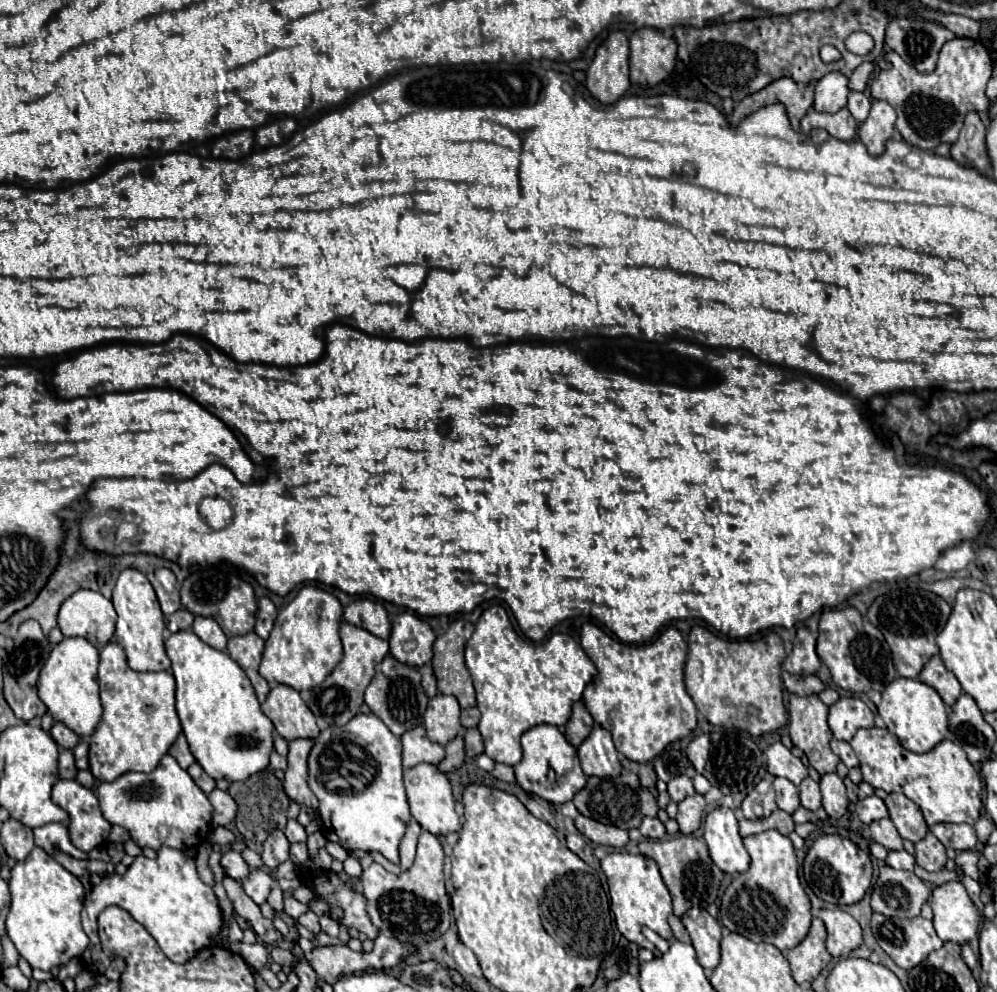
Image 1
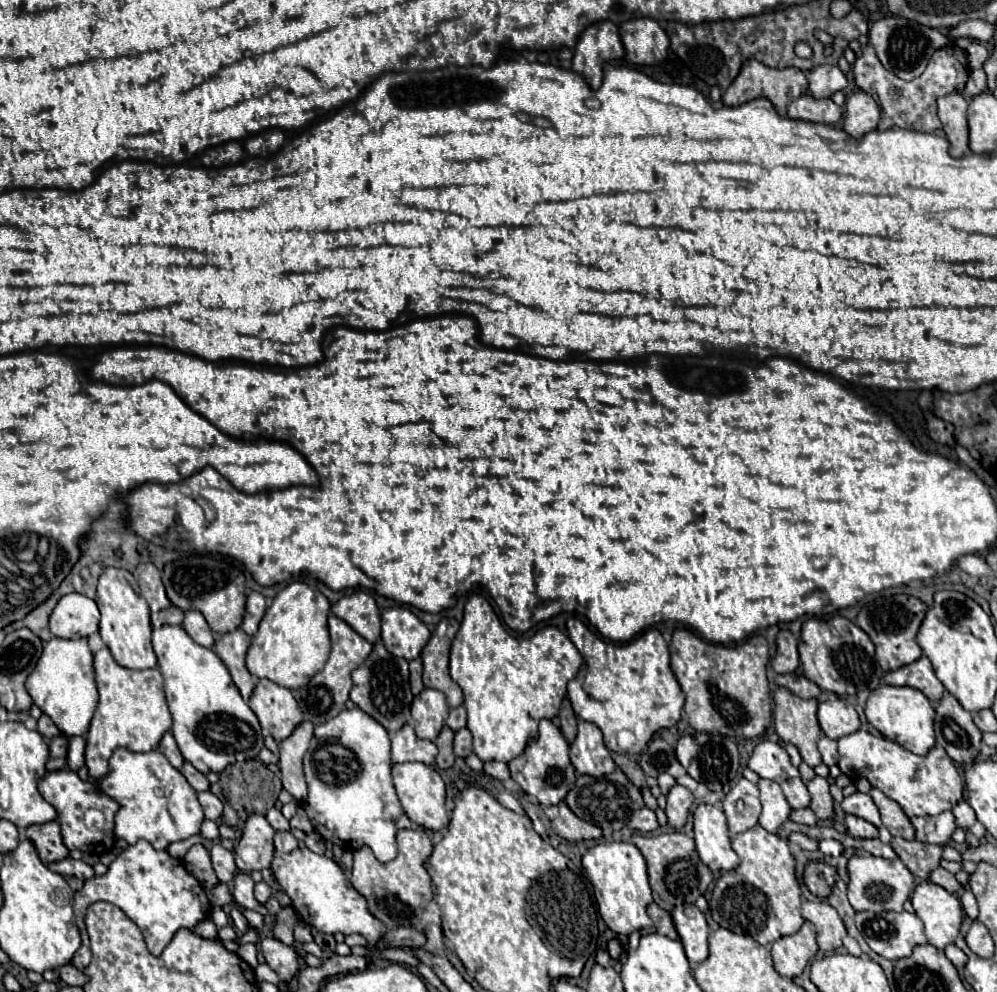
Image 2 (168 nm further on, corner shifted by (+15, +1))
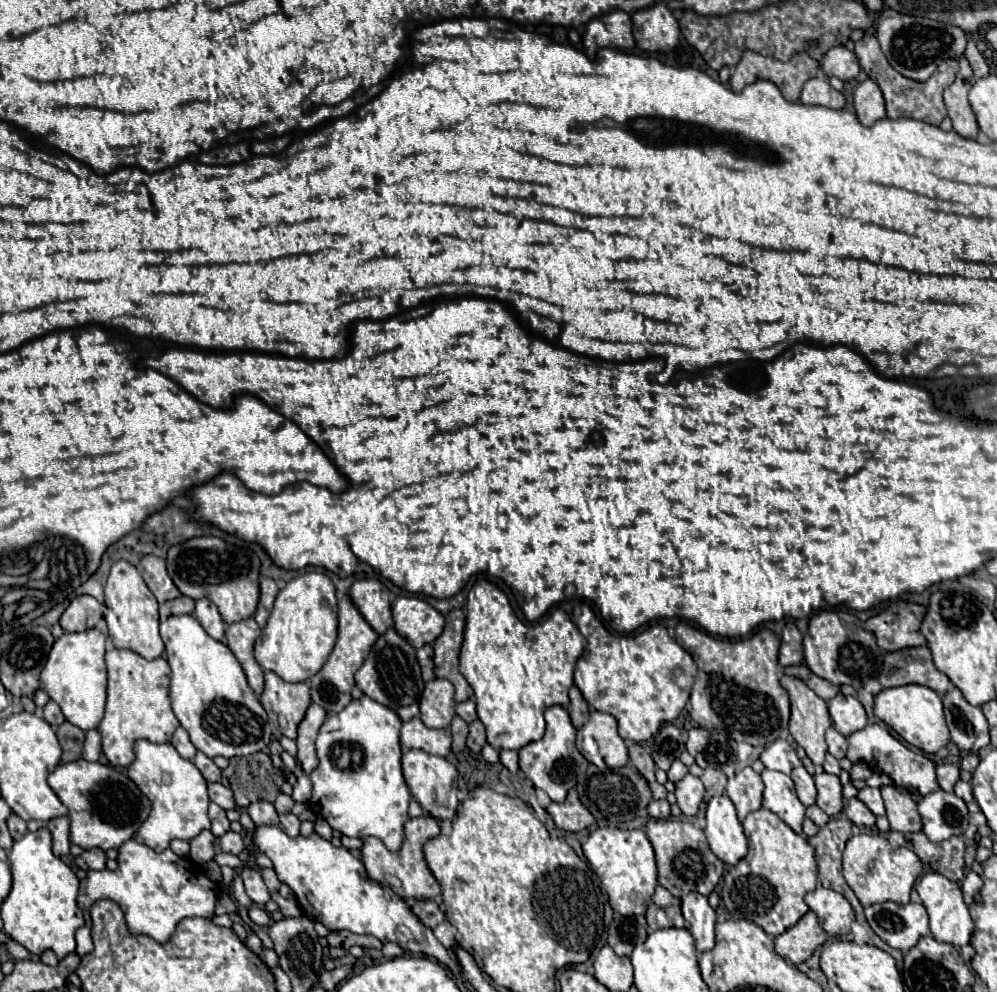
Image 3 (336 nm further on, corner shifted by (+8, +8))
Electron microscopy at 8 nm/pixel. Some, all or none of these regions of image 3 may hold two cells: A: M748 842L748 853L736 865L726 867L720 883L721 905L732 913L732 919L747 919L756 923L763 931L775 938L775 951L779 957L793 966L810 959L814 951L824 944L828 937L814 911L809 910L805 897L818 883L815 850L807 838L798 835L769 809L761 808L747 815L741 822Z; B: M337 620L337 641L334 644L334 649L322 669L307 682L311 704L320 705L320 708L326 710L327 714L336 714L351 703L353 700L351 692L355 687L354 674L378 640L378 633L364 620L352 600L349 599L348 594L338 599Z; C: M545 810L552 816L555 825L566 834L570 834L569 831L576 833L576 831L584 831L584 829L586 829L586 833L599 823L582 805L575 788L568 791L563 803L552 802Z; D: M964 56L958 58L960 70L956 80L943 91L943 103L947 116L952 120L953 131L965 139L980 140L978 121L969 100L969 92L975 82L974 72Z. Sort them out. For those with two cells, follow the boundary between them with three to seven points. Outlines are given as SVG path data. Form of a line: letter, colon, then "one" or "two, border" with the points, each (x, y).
A: two, border (809, 910), (792, 926), (786, 928), (775, 938)
B: one
C: one
D: one

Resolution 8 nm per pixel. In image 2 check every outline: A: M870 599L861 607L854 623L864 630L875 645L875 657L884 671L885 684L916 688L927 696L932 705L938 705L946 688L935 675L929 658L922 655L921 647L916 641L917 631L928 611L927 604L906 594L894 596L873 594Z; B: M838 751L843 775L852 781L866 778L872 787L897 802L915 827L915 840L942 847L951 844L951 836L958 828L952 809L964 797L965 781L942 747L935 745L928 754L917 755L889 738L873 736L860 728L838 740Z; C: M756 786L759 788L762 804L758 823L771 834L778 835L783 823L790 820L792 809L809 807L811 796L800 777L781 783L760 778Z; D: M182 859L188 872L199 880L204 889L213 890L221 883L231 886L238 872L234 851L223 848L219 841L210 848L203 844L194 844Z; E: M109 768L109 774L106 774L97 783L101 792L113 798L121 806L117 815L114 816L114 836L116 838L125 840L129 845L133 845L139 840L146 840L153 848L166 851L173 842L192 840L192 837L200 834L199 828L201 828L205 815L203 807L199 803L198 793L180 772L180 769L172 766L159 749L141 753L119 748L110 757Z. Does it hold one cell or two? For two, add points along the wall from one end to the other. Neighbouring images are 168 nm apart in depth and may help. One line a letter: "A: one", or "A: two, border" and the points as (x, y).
A: two, border (922, 655), (908, 664), (901, 665), (884, 673)
B: two, border (951, 811), (945, 809), (933, 815), (913, 815), (910, 819)
C: two, border (780, 783), (782, 794), (791, 809)
D: two, border (209, 848), (212, 869), (220, 883)
E: one

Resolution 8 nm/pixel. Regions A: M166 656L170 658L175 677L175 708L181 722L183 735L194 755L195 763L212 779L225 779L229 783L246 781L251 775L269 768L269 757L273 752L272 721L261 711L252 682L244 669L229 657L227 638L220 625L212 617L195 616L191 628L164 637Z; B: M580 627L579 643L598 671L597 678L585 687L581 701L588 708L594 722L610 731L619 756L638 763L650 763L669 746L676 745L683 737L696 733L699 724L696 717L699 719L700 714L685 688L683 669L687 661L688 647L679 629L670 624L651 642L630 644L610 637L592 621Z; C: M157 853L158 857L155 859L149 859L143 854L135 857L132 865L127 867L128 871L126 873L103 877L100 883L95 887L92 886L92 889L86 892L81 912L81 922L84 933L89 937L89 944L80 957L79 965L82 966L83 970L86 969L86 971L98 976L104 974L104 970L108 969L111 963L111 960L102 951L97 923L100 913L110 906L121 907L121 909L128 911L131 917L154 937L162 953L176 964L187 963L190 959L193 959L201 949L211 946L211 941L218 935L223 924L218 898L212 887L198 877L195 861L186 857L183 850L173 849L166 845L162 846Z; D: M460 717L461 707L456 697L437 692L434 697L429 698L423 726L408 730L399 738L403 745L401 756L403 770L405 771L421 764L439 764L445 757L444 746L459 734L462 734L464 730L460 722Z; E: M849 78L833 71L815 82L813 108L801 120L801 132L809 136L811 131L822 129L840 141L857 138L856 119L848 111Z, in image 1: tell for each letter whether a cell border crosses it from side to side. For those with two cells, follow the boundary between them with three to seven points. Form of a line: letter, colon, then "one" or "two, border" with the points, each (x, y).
A: two, border (191, 628), (207, 644), (226, 651)
B: one
C: one
D: two, border (423, 726), (427, 737), (443, 746)
E: two, border (813, 107), (820, 112), (835, 112), (843, 106), (845, 107)

